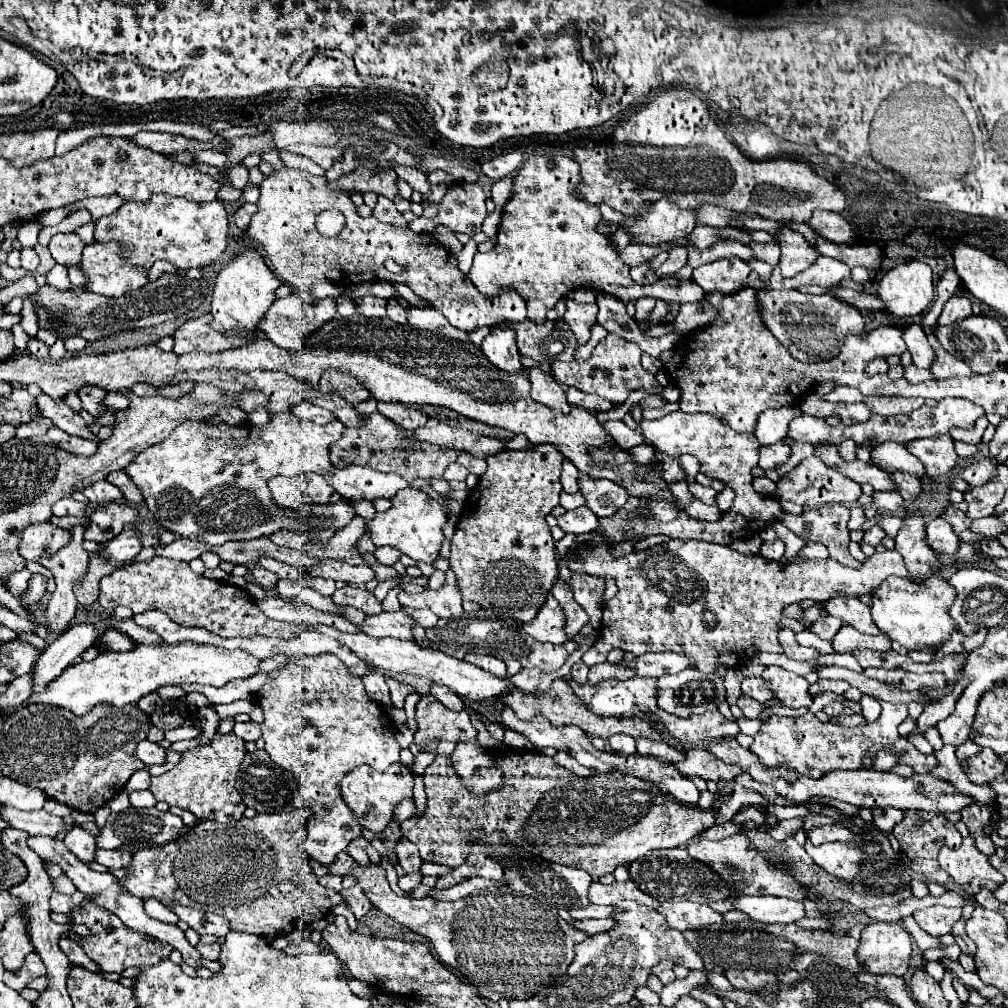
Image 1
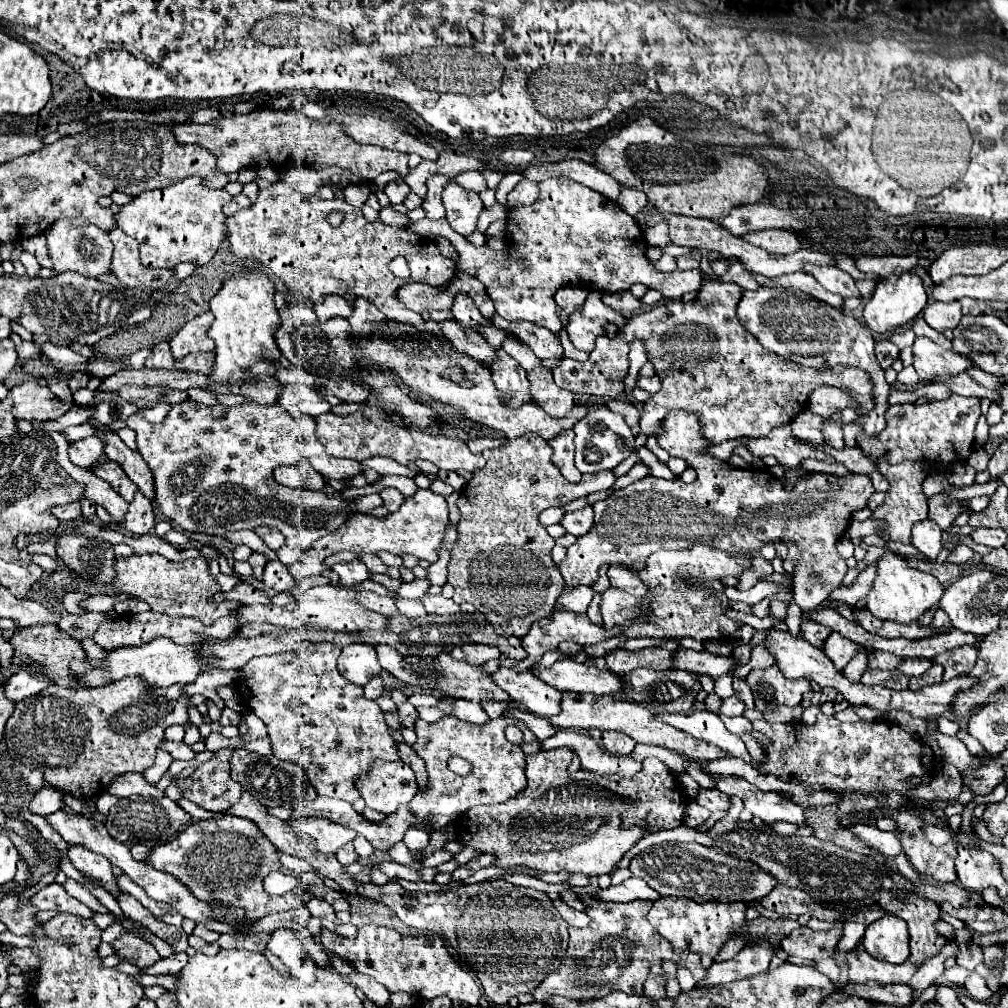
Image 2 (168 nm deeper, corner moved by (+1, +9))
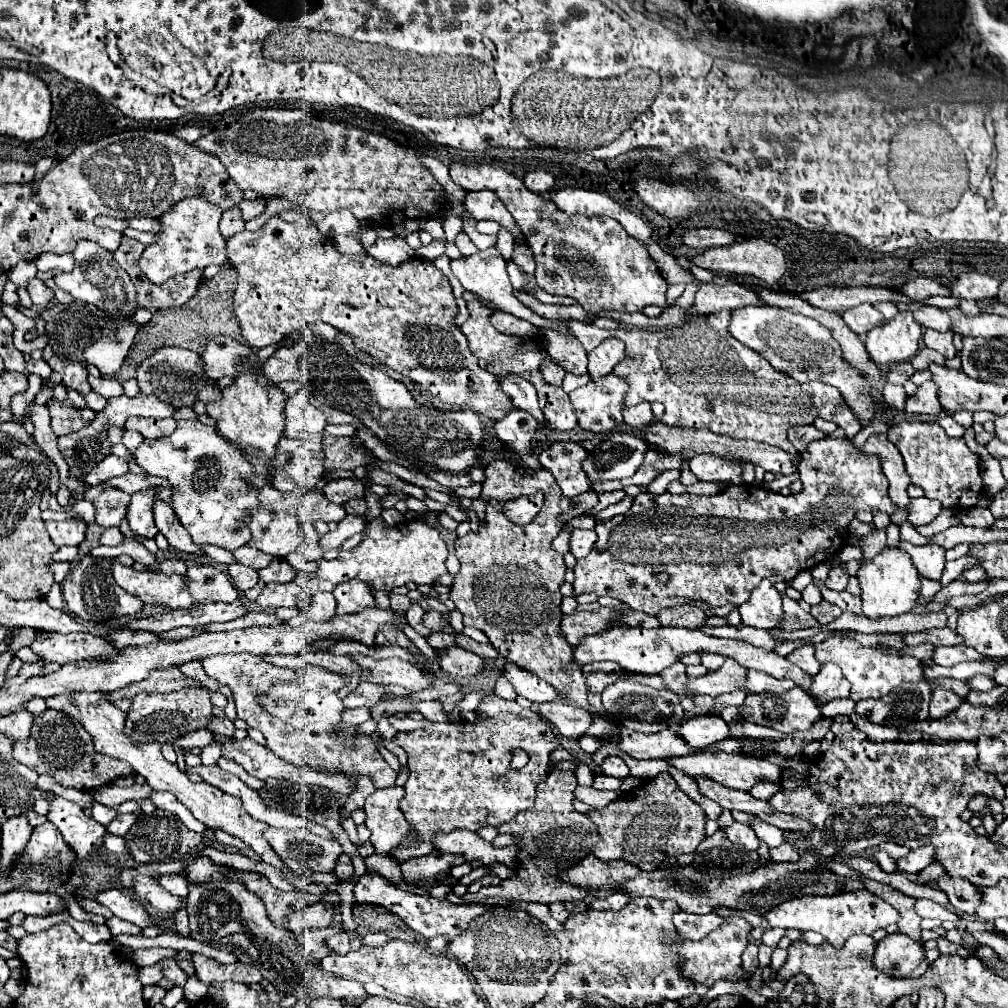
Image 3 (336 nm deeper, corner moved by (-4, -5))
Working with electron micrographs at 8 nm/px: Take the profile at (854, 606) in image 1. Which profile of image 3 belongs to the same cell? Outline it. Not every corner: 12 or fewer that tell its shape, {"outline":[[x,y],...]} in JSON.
{"outline":[[966,645],[936,647],[934,661],[944,667],[980,661],[984,655]]}

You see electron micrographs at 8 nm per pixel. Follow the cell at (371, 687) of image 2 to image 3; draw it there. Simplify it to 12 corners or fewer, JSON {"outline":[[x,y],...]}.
{"outline":[[346,709],[344,725],[360,725],[370,719],[370,709]]}

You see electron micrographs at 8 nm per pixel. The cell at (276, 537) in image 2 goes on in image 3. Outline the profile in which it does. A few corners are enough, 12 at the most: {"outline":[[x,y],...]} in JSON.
{"outline":[[248,545],[236,549],[236,563],[256,571],[266,567],[272,555]]}

